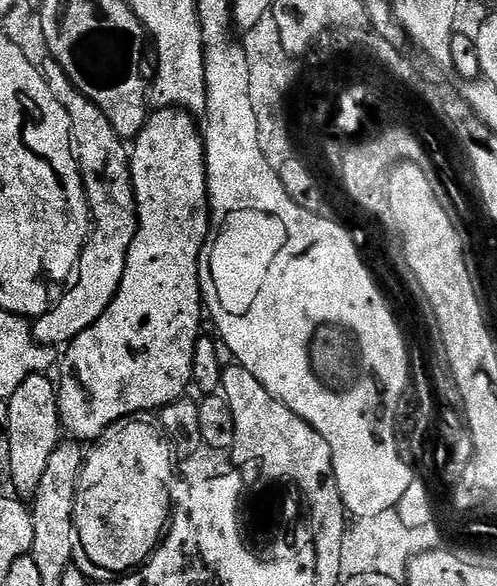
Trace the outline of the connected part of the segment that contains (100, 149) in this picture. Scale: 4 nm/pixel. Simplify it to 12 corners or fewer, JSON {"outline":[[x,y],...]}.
{"outline":[[51,57],[90,208],[78,274],[34,323],[37,342],[90,329],[124,276],[138,216],[132,160]]}

